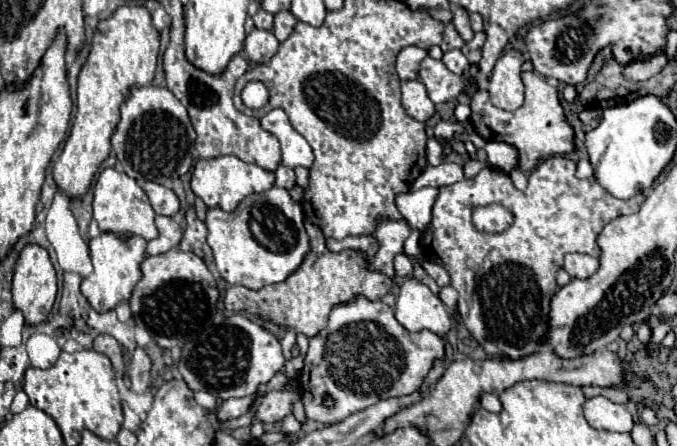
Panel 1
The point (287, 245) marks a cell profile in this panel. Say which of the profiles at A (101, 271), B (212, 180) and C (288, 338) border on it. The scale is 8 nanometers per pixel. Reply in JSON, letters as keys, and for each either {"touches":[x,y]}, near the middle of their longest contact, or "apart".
{"A":"apart","B":{"touches":[240,202]},"C":"apart"}

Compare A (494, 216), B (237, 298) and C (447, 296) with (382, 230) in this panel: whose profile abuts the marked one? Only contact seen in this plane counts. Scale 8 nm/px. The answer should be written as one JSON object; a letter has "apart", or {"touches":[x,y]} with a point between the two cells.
{"A":"apart","B":{"touches":[374,270]},"C":"apart"}

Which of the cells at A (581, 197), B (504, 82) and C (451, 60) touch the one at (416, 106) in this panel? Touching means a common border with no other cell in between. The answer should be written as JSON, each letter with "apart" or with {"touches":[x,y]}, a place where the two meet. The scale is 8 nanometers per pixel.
{"A":"apart","B":"apart","C":"apart"}

